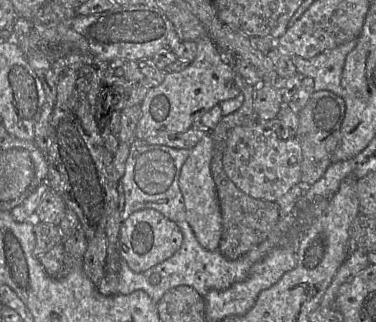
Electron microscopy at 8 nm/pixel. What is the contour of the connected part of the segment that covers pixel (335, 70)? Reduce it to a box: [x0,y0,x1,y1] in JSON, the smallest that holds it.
[291,39,357,99]

